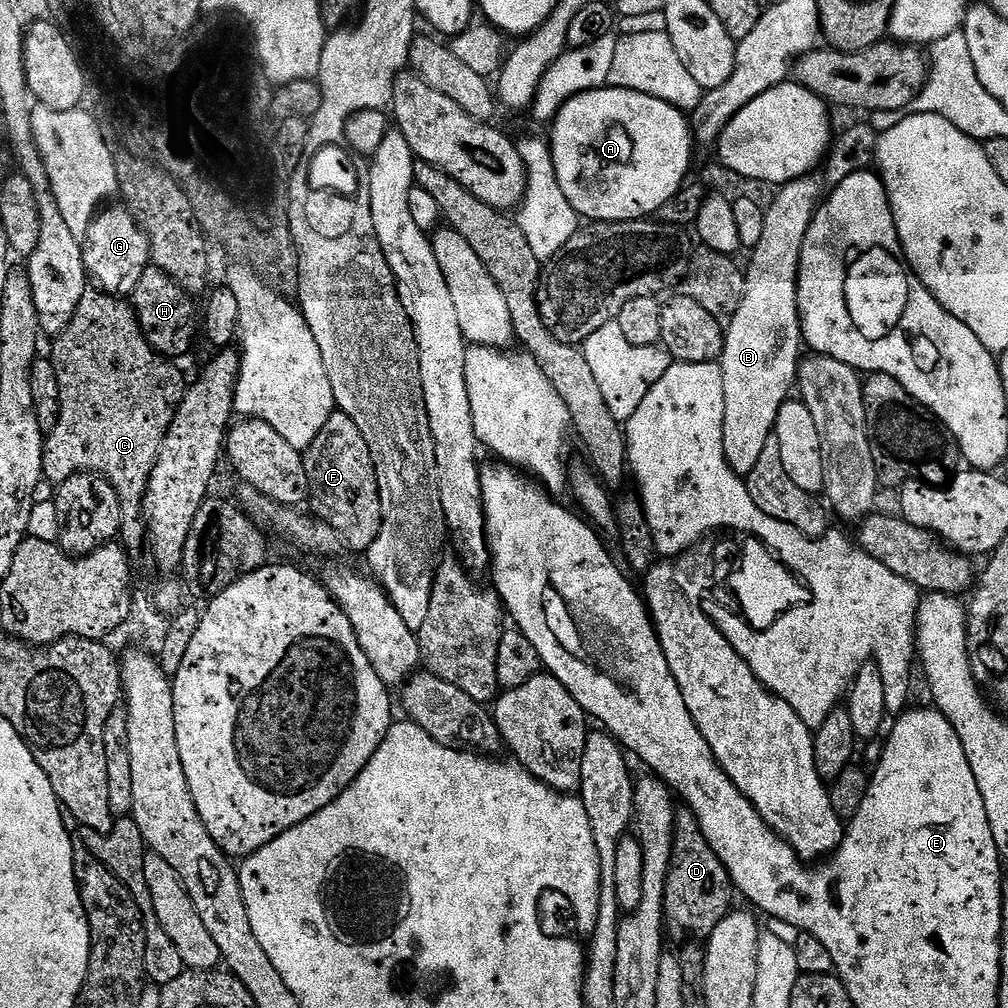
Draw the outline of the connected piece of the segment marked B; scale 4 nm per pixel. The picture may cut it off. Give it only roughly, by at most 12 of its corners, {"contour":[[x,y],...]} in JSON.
{"contour":[[809,174],[764,208],[726,324],[724,449],[741,478],[798,384]]}

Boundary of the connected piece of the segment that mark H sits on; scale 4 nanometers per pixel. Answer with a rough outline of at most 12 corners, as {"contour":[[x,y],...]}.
{"contour":[[159,268],[130,303],[150,346],[184,356],[198,336],[193,297]]}

